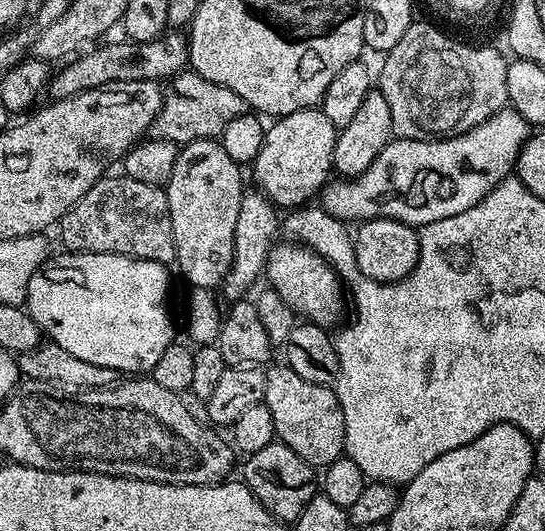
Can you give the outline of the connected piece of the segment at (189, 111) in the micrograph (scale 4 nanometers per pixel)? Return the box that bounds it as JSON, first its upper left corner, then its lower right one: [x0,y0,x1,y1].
[148,69,248,145]

